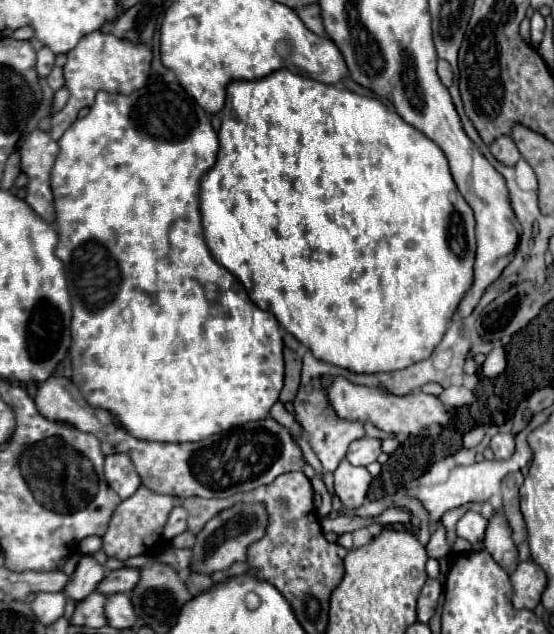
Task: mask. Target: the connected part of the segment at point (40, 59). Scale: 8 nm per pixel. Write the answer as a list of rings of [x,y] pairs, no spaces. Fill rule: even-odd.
[[[41,48],[39,52],[37,52],[37,74],[39,76],[47,76],[49,72],[51,72],[51,68],[53,68],[53,62],[55,62],[55,54],[49,50],[49,48]]]

